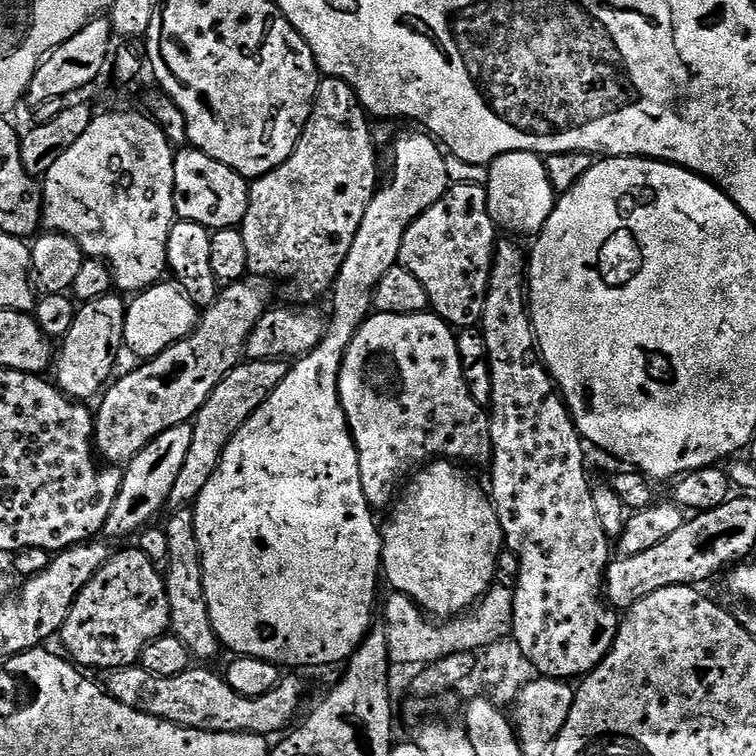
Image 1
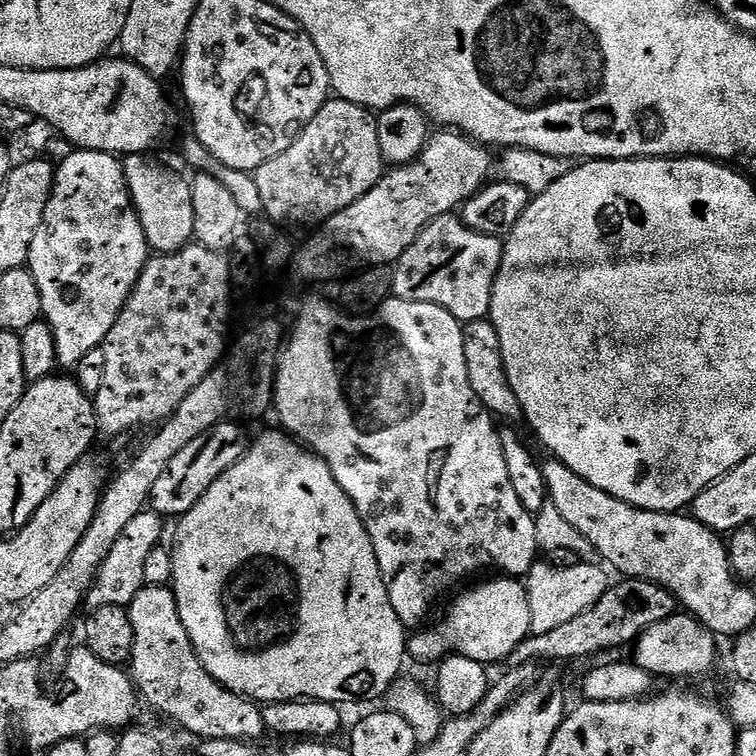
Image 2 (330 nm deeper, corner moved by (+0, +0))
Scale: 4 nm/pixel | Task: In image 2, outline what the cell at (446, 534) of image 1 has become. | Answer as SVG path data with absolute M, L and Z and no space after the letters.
M500 574L497 575L495 578L488 579L496 580L488 580L485 582L485 584L480 584L477 586L477 588L472 588L469 590L469 592L462 593L461 596L458 597L457 600L449 606L448 617L446 617L445 620L437 626L437 628L425 627L423 630L420 630L425 630L425 632L420 632L417 634L416 637L413 638L413 640L411 637L411 639L407 641L406 652L413 661L431 662L430 660L433 660L433 662L439 662L445 659L445 657L447 657L449 654L455 654L457 656L465 656L466 658L474 658L475 660L477 660L477 662L485 666L493 666L492 664L498 663L499 660L502 660L502 662L504 662L509 659L509 656L511 652L515 650L515 647L518 646L519 643L522 643L524 639L528 638L530 633L532 632L532 623L530 622L530 598L528 597L528 589L523 583L521 583L519 579L513 578L511 576Z

